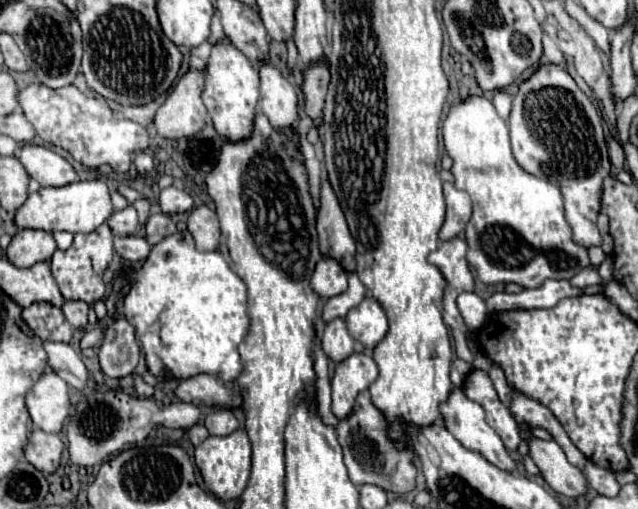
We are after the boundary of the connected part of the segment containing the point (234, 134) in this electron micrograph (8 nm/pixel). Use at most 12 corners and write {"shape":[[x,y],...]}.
{"shape":[[213,46],[203,102],[217,134],[249,140],[259,72],[235,46]]}

